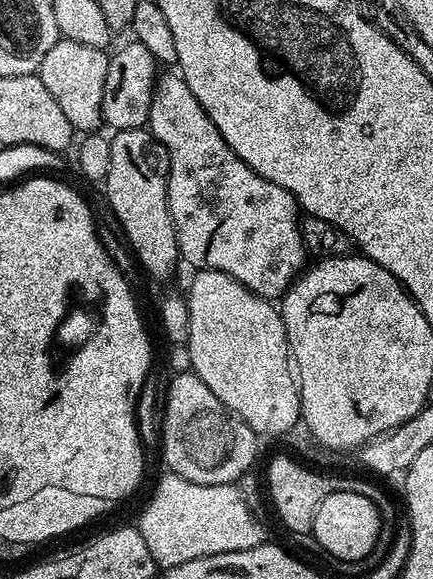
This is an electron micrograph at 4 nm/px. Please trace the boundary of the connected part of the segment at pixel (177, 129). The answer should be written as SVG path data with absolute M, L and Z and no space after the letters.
M167 71L164 73L167 74L164 77L162 74L156 80L155 92L151 94L149 128L154 137L167 148L167 202L169 203L171 218L175 224L175 238L179 244L180 258L184 262L188 261L193 267L192 270L195 271L208 269L209 271L227 273L233 279L237 279L237 283L249 287L249 291L253 291L259 297L266 297L268 299L282 298L283 294L287 292L287 288L291 286L292 281L303 272L309 261L307 248L303 245L299 202L295 200L295 196L292 193L285 191L285 187L277 187L277 183L273 183L269 179L257 175L257 171L253 171L253 167L249 167L231 150L229 143L225 143L221 131L217 131L213 119L209 119L209 115L201 107L201 103L197 103L197 95L193 95L193 91L189 91L189 87L183 82L183 78L178 72Z

